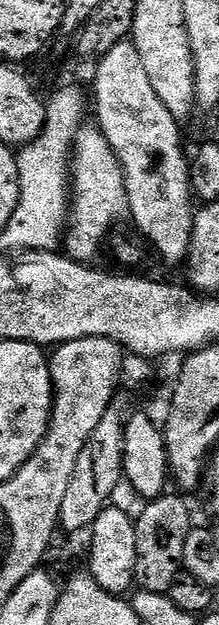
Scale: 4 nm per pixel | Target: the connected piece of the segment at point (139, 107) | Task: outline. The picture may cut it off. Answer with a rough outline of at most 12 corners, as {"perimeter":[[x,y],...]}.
{"perimeter":[[132,42],[97,60],[96,127],[128,215],[169,264],[195,197],[182,125]]}

